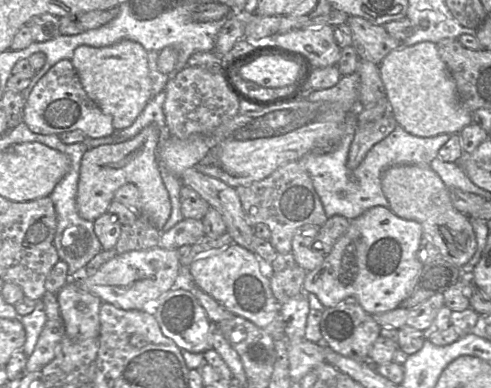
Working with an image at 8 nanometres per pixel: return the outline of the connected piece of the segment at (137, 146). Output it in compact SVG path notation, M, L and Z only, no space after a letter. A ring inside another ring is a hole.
M150 124L130 140L88 149L81 160L76 195L80 217L93 222L108 211L117 189L124 184L132 183L140 192L136 212L161 230L170 216L171 203L160 174L159 148L160 130L156 124Z

